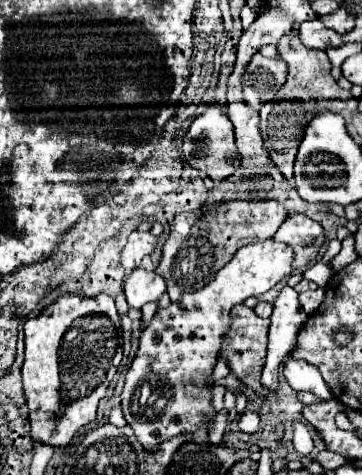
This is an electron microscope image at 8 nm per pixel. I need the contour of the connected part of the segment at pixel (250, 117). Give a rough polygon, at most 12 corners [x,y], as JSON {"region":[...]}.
{"region":[[226,105],[242,165],[230,181],[258,181],[254,169],[272,163],[262,151],[258,111]]}

